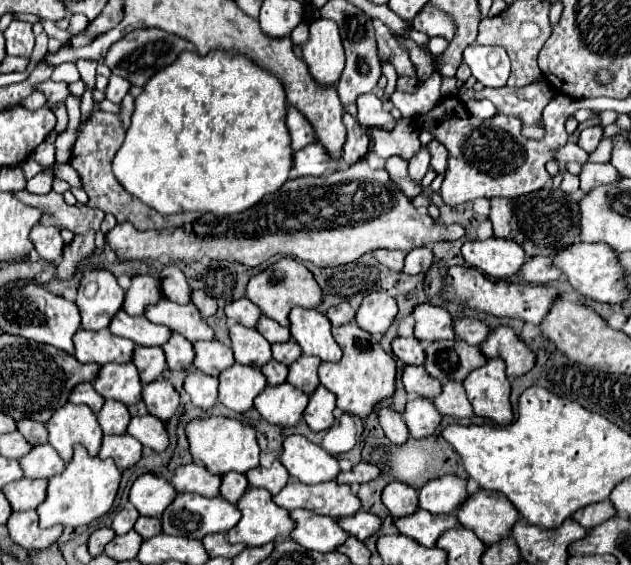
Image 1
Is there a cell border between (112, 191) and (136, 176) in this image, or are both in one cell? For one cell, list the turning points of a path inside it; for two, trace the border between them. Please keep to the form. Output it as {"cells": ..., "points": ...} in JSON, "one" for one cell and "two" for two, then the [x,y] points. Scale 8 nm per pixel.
{"cells":"two","points":[[125,139],[123,145],[121,145],[121,148],[114,156],[112,172],[119,180],[119,183],[131,195],[138,197],[145,205],[156,211]]}

